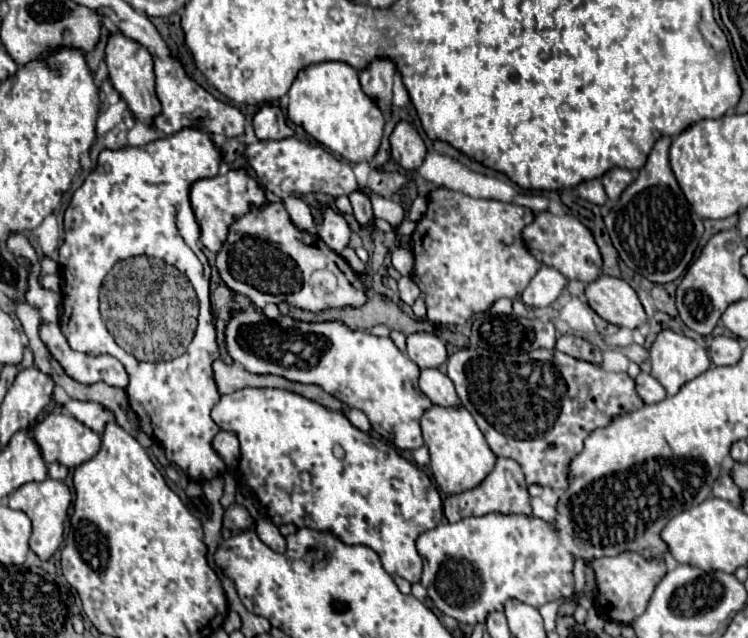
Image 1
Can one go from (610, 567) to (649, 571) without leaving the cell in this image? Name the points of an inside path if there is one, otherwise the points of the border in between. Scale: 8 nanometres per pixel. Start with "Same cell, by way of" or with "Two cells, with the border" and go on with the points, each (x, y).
Same cell, by way of (631, 574)

